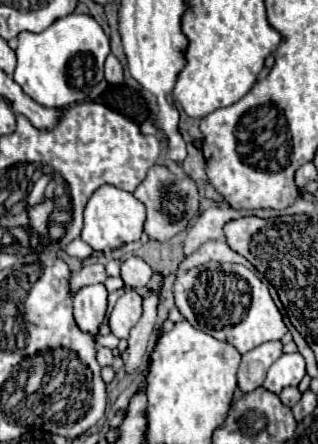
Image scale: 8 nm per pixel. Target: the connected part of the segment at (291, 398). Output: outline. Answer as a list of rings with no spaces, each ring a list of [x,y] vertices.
[[[284,388],[282,392],[280,392],[280,400],[282,400],[282,404],[284,406],[288,406],[288,408],[294,408],[296,406],[296,402],[300,400],[300,392],[298,392],[298,388]]]

